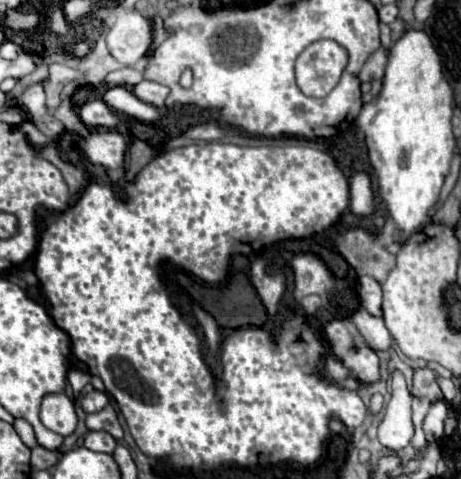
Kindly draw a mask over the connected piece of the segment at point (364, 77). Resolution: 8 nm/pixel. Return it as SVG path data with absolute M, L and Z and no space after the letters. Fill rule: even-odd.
M379 47L379 51L375 51L375 55L371 55L371 59L361 69L361 73L359 73L361 83L369 83L373 79L383 79L385 65L387 65L387 55L385 55L383 47Z

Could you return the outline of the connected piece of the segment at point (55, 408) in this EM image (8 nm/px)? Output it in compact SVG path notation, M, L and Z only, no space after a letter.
M51 393L43 397L41 421L59 435L69 435L77 427L77 413L73 401L65 393Z

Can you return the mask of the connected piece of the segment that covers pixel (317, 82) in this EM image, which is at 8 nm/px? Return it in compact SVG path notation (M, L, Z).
M315 41L297 59L297 85L309 97L323 97L335 87L345 65L347 53L339 43Z

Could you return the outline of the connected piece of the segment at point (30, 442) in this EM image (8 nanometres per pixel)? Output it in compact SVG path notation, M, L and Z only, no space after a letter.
M15 419L13 427L15 427L15 431L19 433L19 437L23 439L23 443L25 443L29 449L33 449L33 447L37 445L37 439L35 439L35 433L33 433L33 427L31 427L29 421L25 421L25 419Z

